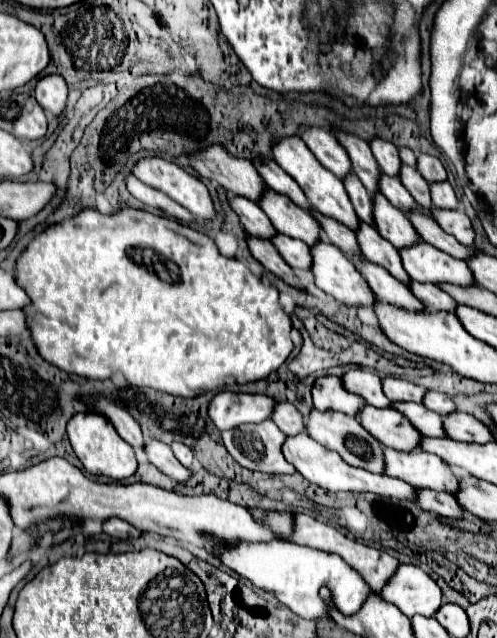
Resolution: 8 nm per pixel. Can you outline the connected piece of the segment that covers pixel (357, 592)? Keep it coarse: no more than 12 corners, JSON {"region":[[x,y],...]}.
{"region":[[285,541],[217,557],[303,619],[353,615],[371,593],[339,555]]}

